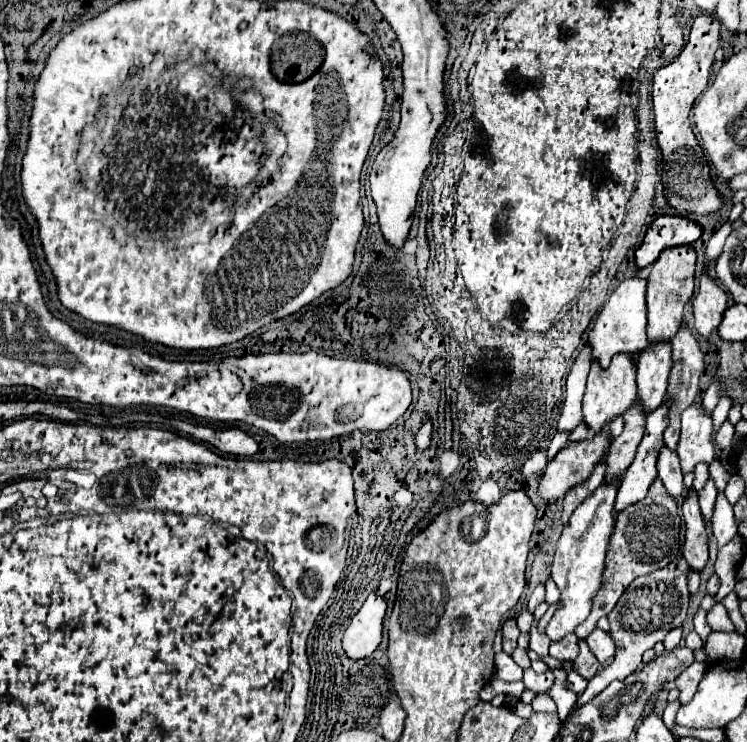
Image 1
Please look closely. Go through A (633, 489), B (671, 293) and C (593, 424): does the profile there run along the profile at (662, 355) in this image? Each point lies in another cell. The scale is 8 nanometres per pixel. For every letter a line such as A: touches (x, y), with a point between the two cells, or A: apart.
A: touches (655, 409)
B: touches (660, 339)
C: touches (636, 378)

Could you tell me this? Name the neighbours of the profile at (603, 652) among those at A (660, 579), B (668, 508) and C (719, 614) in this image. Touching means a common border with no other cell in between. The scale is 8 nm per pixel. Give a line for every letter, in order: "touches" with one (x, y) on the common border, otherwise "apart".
A: touches (614, 645)
B: touches (590, 634)
C: apart

